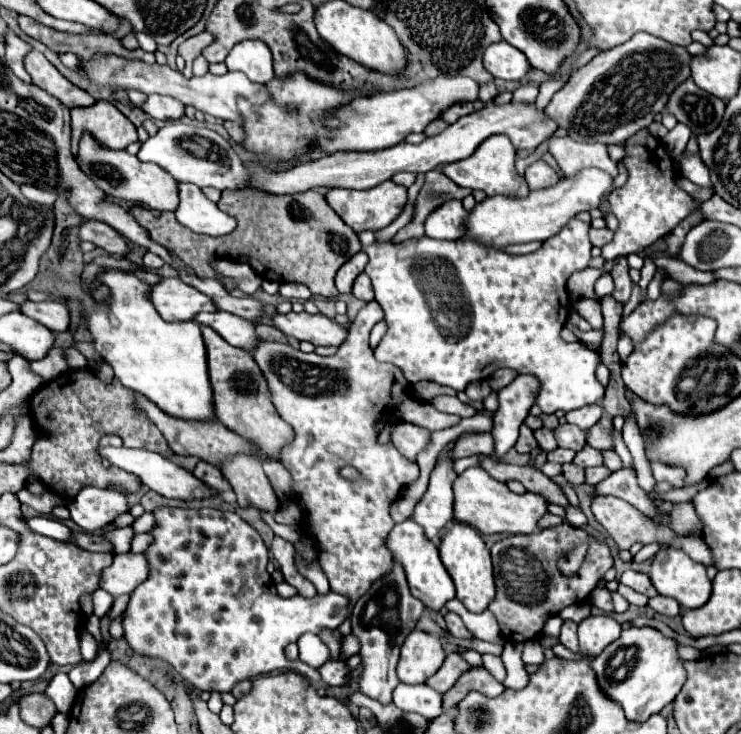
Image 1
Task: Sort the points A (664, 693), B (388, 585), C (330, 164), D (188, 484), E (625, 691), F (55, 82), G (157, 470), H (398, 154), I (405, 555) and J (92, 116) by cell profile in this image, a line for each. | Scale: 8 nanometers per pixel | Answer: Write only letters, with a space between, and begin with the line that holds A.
A E
B
C H
D G
F
I
J

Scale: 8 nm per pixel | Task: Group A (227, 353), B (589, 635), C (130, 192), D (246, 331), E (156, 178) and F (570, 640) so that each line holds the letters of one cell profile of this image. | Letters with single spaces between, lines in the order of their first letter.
A
B
C E
D
F

